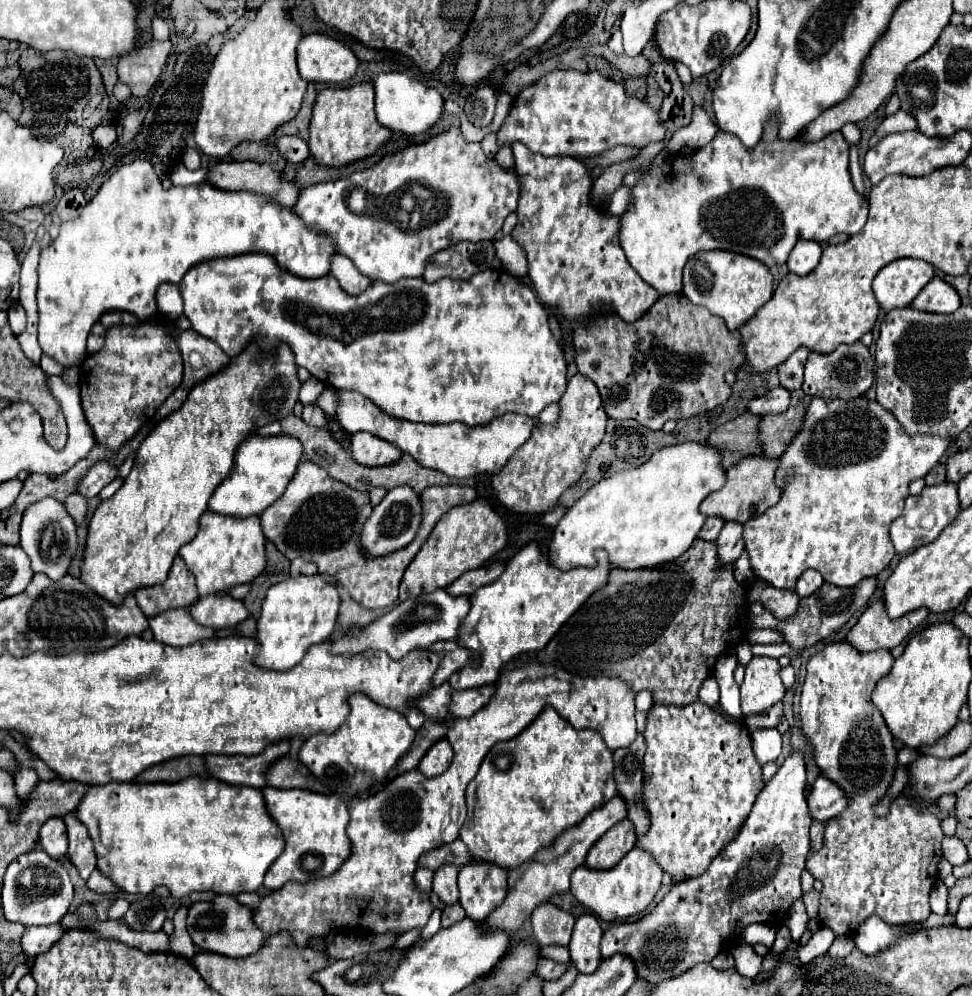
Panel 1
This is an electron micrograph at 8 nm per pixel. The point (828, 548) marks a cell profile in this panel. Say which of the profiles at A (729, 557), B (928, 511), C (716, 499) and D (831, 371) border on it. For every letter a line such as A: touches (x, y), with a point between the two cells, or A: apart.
A: touches (742, 537)
B: touches (891, 525)
C: touches (779, 495)
D: touches (837, 397)

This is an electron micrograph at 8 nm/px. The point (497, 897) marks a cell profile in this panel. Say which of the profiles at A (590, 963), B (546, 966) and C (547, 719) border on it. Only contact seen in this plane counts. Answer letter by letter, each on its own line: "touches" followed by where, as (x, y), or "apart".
A: apart
B: apart
C: touches (492, 863)

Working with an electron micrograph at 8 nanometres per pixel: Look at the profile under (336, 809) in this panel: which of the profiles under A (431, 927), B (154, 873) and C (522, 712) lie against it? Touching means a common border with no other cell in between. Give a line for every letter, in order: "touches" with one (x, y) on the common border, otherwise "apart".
A: apart
B: touches (279, 830)
C: touches (335, 869)

